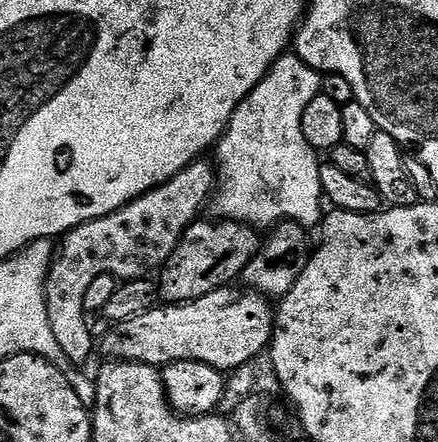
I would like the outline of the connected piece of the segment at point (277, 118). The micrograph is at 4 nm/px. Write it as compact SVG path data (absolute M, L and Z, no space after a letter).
M285 54L272 63L266 78L237 106L215 153L218 187L214 205L223 219L239 220L257 230L268 230L281 222L303 224L312 230L323 221L322 160L302 134L302 114L321 92L321 73L300 56Z

